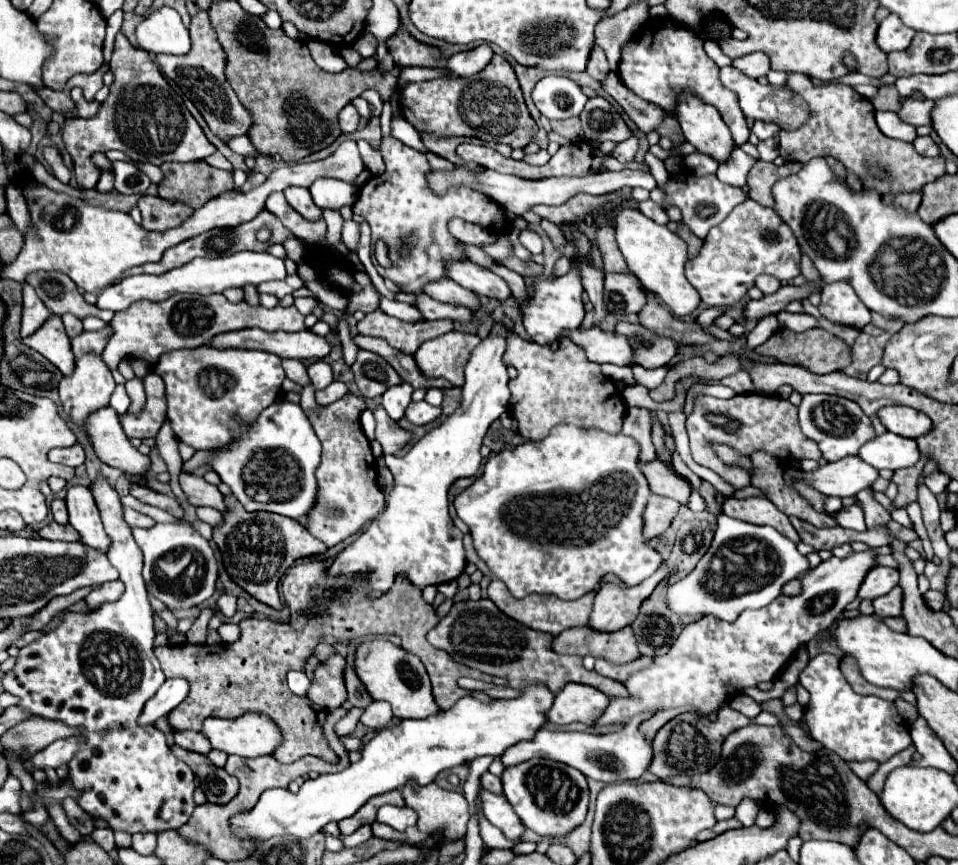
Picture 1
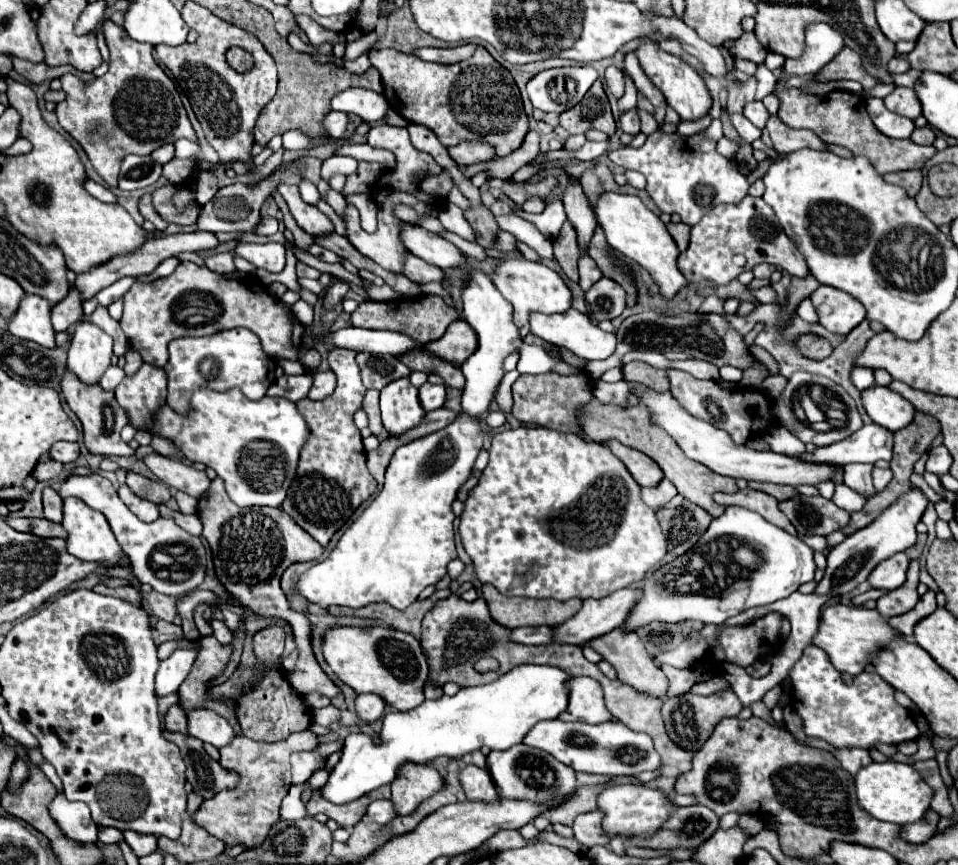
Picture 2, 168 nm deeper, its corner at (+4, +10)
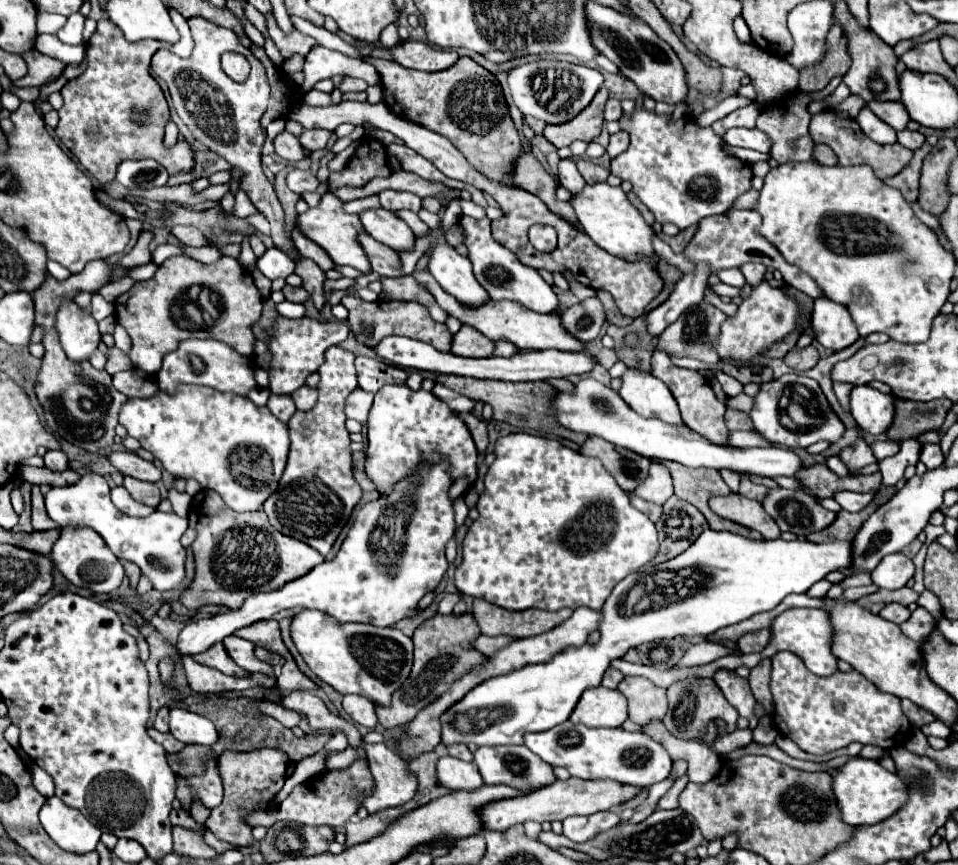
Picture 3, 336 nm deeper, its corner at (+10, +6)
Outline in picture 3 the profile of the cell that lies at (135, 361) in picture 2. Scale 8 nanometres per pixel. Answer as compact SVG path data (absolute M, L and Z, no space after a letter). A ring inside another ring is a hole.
M116 322L115 331L113 331L113 337L115 337L115 347L119 351L123 351L125 355L129 355L131 351L131 337L123 331L123 327L119 327L119 323Z

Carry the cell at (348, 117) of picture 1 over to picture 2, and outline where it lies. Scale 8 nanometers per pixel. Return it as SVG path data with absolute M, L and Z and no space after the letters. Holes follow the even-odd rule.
M331 111L331 113L323 119L323 129L325 129L325 133L327 133L329 137L339 139L339 137L343 135L345 127L347 127L347 121L349 121L347 113L341 113L341 111Z

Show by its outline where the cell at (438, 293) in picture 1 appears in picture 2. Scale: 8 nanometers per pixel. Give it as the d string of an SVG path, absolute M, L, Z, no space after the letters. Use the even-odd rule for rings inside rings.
M411 253L405 255L403 275L405 275L407 279L419 283L419 285L429 283L429 281L441 281L441 279L443 279L443 273L441 273L439 267L435 267L435 265L427 263L427 261L411 255Z

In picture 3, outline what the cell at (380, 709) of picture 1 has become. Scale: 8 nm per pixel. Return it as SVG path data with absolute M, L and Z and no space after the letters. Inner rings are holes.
M345 695L343 697L343 709L351 715L351 719L363 727L373 729L377 723L377 715L375 715L375 705L361 697L361 695Z

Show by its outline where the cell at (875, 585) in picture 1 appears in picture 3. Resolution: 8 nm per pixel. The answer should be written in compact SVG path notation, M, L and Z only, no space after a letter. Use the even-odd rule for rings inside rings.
M895 553L895 555L887 555L871 573L871 579L877 587L883 589L901 589L905 587L905 583L913 577L913 561L903 555L903 553Z

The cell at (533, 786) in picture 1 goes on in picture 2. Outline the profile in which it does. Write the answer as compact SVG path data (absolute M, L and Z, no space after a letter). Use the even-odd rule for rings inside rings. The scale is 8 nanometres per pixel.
M513 745L505 751L491 751L487 755L487 769L495 781L499 797L503 799L529 799L537 803L551 801L555 797L571 795L577 787L575 771L543 753L539 749L531 749L529 745Z

